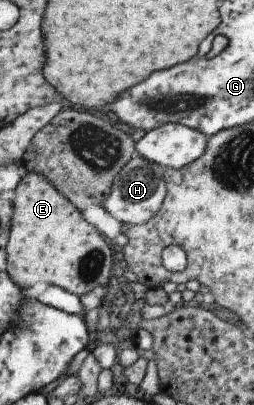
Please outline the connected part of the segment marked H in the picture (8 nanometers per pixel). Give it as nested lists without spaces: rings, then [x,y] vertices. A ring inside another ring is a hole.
[[[135,155],[131,161],[127,162],[127,165],[123,166],[123,171],[113,181],[111,193],[107,196],[104,205],[107,213],[110,213],[121,223],[130,225],[147,223],[155,213],[159,213],[159,209],[165,203],[168,192],[165,170],[166,167],[158,163],[151,163],[151,161]]]

